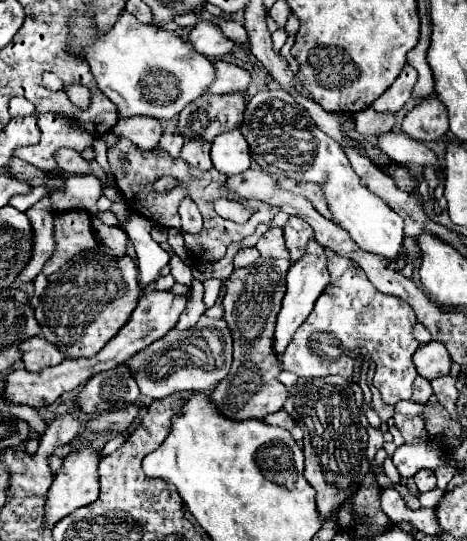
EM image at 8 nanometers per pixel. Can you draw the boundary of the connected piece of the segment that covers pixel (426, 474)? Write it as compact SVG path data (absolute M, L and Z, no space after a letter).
M421 469L415 473L415 485L421 493L429 491L429 489L435 489L437 487L437 479L435 479L435 473L429 471L429 469Z

